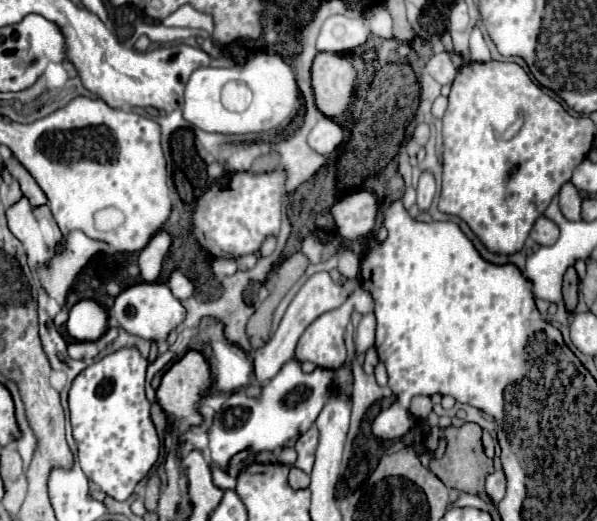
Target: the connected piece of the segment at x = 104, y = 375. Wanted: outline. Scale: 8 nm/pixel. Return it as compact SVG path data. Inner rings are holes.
M135 347L119 349L95 361L91 369L83 369L69 389L69 413L81 469L101 491L117 501L125 501L133 495L135 485L149 473L159 457L159 437L149 419L151 403L145 397L145 369L147 359L143 359Z

